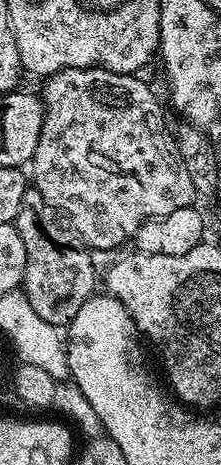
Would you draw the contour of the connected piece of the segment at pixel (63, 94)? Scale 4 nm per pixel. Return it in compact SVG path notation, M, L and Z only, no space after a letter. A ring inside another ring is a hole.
M77 67L76 69L64 69L45 80L46 83L40 90L42 105L45 107L44 125L40 129L40 141L36 145L36 153L32 160L32 185L44 197L44 201L59 216L67 215L69 226L78 234L78 238L86 244L87 248L98 251L110 251L121 243L129 244L133 240L138 226L152 217L164 217L164 213L173 213L175 209L184 209L195 202L196 196L192 183L192 177L188 175L185 163L182 160L178 140L172 127L166 124L166 115L158 104L156 96L150 92L150 87L144 80L138 79L137 74L125 75L109 71L103 67Z

